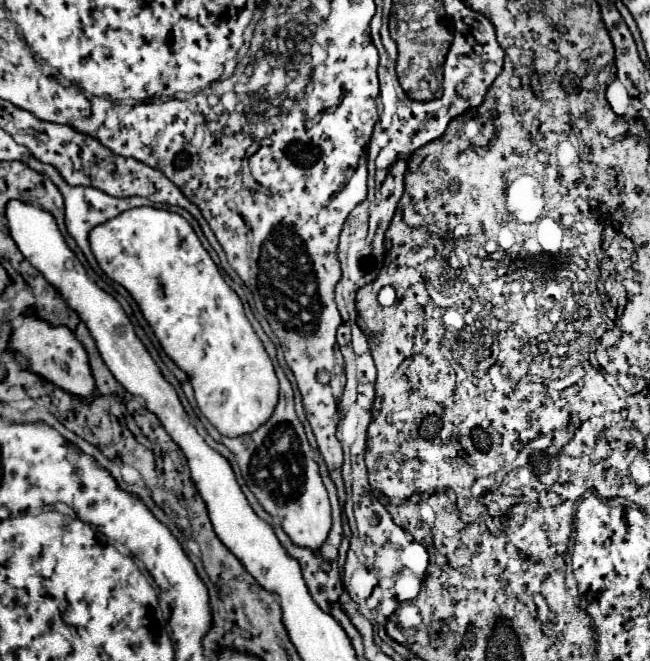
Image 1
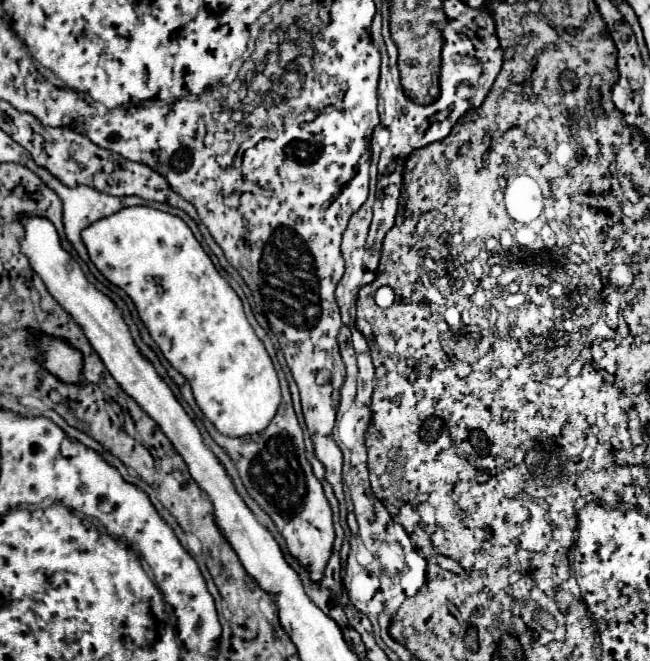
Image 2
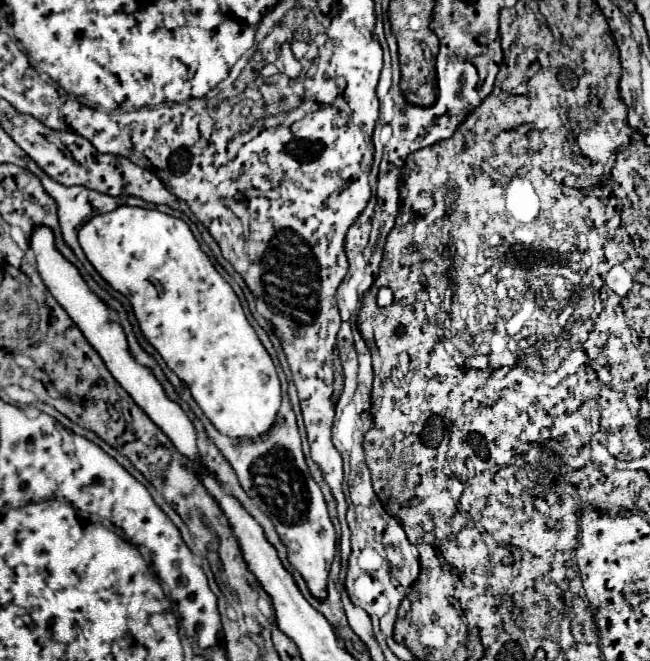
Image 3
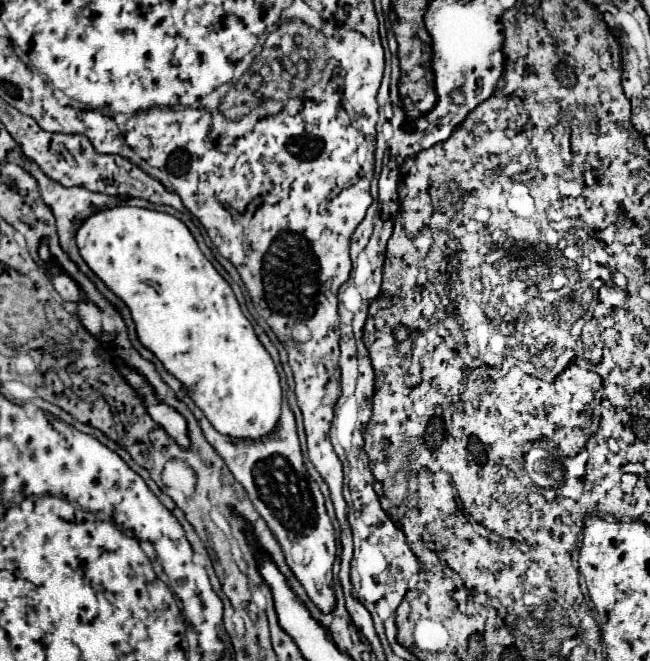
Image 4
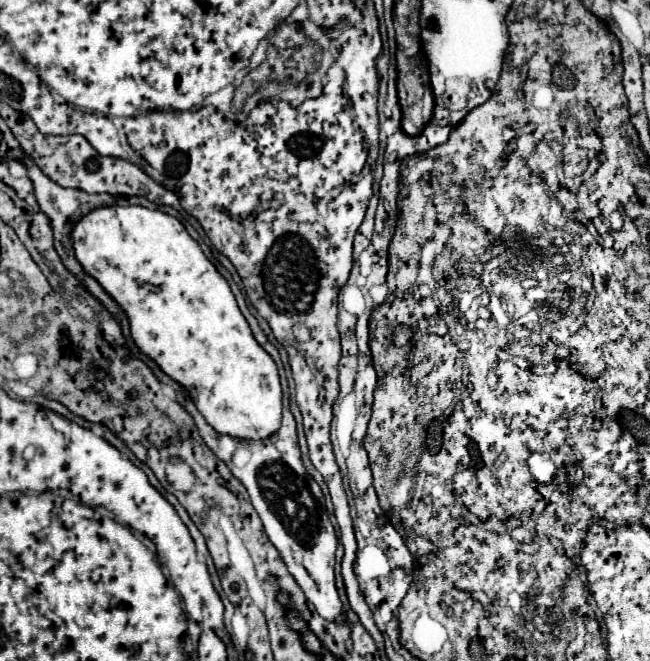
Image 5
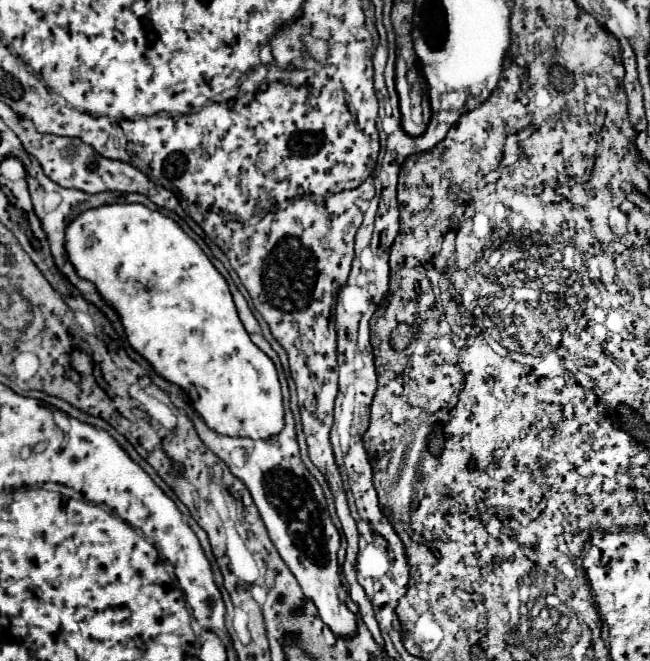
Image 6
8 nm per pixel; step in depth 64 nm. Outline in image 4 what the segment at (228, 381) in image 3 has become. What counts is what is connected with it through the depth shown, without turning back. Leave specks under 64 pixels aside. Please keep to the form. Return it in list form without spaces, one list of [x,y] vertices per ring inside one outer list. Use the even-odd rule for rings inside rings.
[[[116,206],[92,214],[78,228],[76,244],[94,274],[130,308],[140,342],[186,386],[190,398],[220,434],[256,440],[274,430],[282,404],[276,366],[260,344],[250,320],[242,314],[230,284],[202,254],[198,242],[182,220],[156,210]]]

